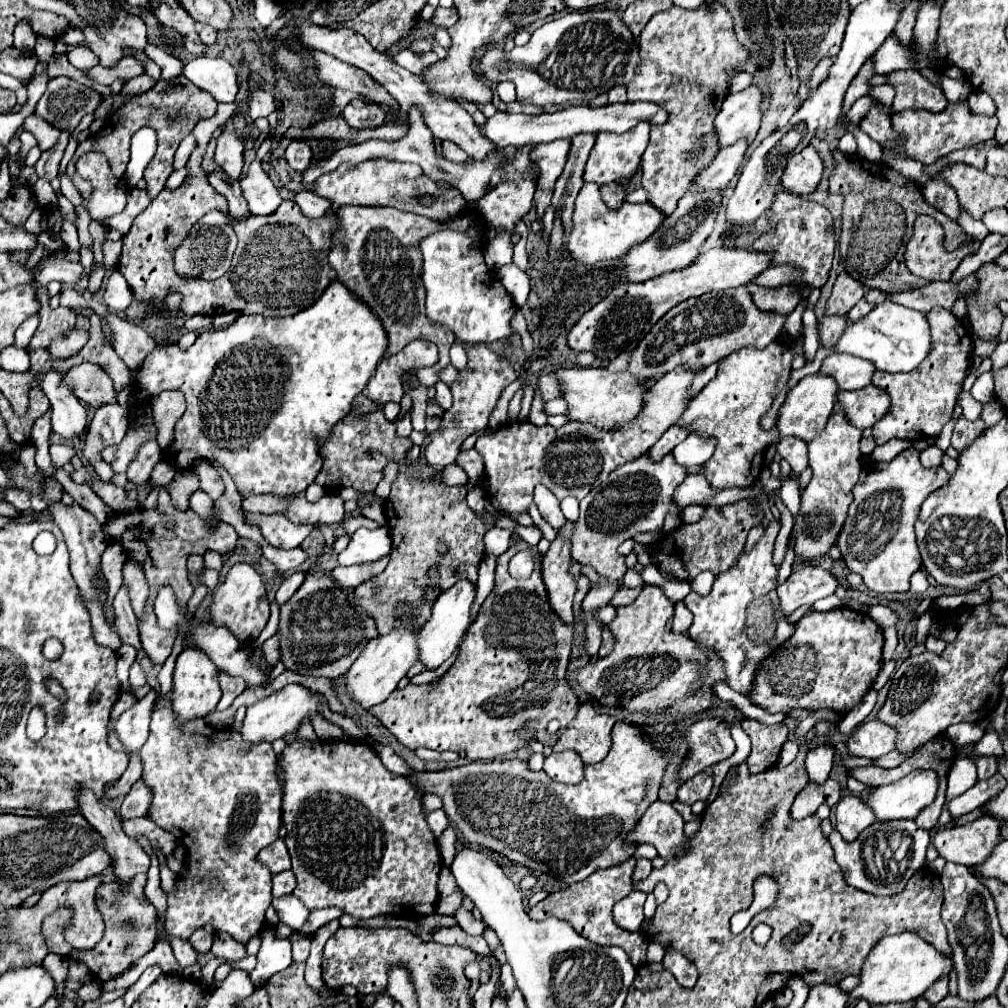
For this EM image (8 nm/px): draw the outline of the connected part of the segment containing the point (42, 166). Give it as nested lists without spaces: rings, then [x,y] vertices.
[[[62,131],[60,135],[60,141],[48,149],[48,151],[42,151],[42,157],[38,159],[38,163],[34,165],[38,177],[46,179],[46,181],[52,181],[56,175],[58,175],[58,165],[60,165],[60,159],[64,155],[64,149],[68,145],[68,133]]]

